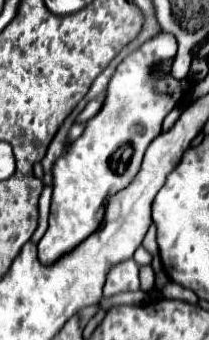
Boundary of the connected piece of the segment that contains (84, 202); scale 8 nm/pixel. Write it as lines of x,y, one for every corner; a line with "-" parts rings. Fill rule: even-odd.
167,34
155,36
127,56
109,82
101,112
87,122
85,132
71,144
69,152
55,162
49,230
37,246
43,266
55,264
95,234
103,224
109,196
127,188
137,176
145,150
161,132
163,118
183,100
191,86
189,82
177,82
173,78
151,80
149,66
171,56
175,54
167,48

